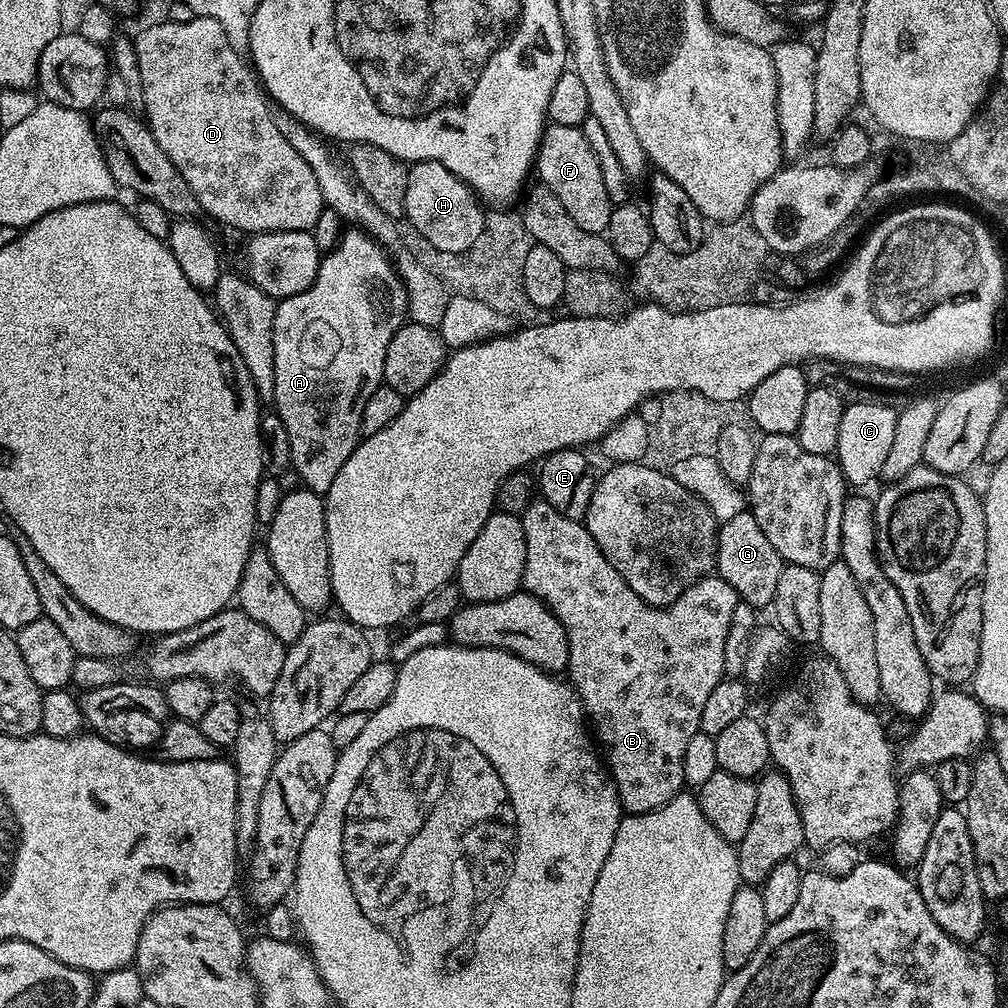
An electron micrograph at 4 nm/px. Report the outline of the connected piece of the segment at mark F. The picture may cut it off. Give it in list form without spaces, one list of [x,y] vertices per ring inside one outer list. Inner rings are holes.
[[[549,123],[540,140],[534,168],[537,173],[540,171],[539,183],[545,184],[550,190],[554,190],[558,202],[562,202],[562,206],[566,206],[570,218],[574,218],[574,222],[578,222],[578,226],[582,226],[582,230],[601,234],[607,233],[610,214],[614,205],[612,199],[606,194],[606,185],[602,182],[602,170],[598,167],[598,160],[594,158],[594,152],[590,150],[590,144],[586,142],[583,127],[575,128],[574,126],[558,126]]]

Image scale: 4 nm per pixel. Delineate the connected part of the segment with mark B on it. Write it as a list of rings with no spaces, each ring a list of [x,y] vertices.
[[[534,498],[528,504],[528,509],[520,516],[522,530],[526,534],[526,566],[524,567],[523,591],[531,596],[537,596],[550,611],[556,615],[558,622],[566,630],[568,639],[568,666],[566,669],[567,683],[571,684],[576,697],[580,699],[580,705],[584,707],[584,715],[589,721],[596,723],[595,739],[602,749],[606,767],[616,784],[616,794],[620,807],[628,814],[642,814],[650,810],[658,810],[670,802],[670,798],[679,796],[685,787],[682,774],[682,758],[686,754],[686,745],[690,738],[700,731],[700,719],[702,718],[702,706],[706,706],[706,698],[710,698],[710,690],[718,686],[725,679],[724,663],[726,662],[726,634],[730,634],[730,618],[734,614],[734,606],[738,597],[734,586],[726,582],[718,574],[701,575],[700,580],[694,582],[686,591],[668,607],[652,607],[643,601],[634,590],[626,584],[622,574],[618,574],[614,566],[603,556],[602,550],[594,542],[585,525],[578,520],[571,520],[558,510],[550,507],[543,498]]]

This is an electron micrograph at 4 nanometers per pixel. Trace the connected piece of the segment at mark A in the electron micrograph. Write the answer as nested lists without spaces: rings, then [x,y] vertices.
[[[355,226],[341,231],[339,242],[330,251],[321,255],[318,274],[309,288],[302,290],[302,294],[287,296],[277,303],[274,314],[274,394],[271,403],[276,404],[275,415],[282,418],[282,426],[286,426],[286,434],[290,438],[291,471],[296,472],[297,478],[300,479],[297,481],[311,492],[328,493],[330,486],[334,483],[334,478],[338,478],[338,470],[342,470],[342,462],[350,458],[350,454],[360,443],[362,439],[360,423],[362,422],[362,410],[366,406],[366,398],[370,398],[370,394],[374,394],[374,390],[378,390],[384,383],[386,350],[390,346],[390,338],[394,338],[396,331],[406,322],[407,311],[408,295],[404,284],[400,281],[400,275],[396,272],[392,257],[381,248],[378,241],[373,240],[368,233],[360,231]]]

